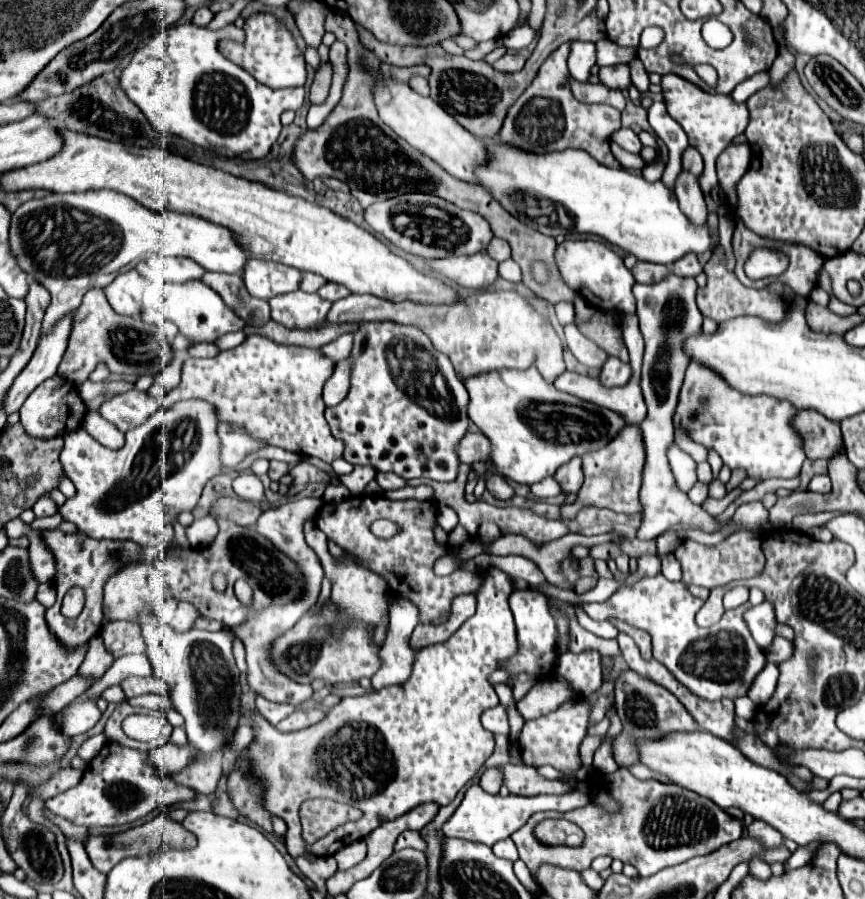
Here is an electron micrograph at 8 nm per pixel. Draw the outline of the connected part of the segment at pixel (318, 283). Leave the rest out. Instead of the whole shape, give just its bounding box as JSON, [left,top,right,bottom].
[300,273,326,293]

